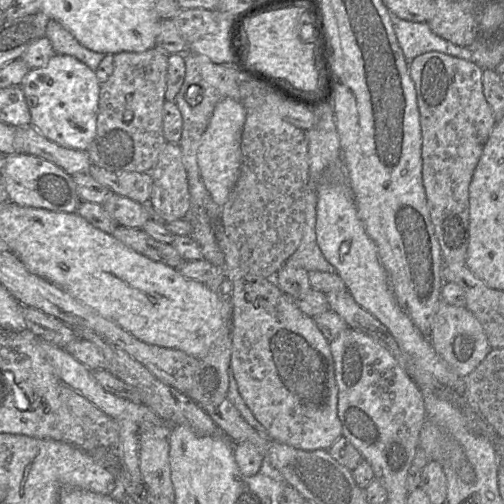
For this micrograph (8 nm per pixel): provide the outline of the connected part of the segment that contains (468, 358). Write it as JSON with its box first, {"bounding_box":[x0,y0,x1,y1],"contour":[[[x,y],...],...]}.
{"bounding_box":[430,300,493,378],"contour":[[[440,300],[432,320],[430,341],[439,356],[462,378],[468,376],[493,349],[476,316],[467,307]]]}

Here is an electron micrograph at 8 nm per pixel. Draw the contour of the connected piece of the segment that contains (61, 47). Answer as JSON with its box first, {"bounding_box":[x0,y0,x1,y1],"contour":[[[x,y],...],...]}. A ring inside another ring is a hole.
{"bounding_box":[46,20,106,71],"contour":[[[49,20],[46,35],[53,47],[55,54],[71,55],[96,71],[106,54],[94,52],[83,45],[59,22]]]}

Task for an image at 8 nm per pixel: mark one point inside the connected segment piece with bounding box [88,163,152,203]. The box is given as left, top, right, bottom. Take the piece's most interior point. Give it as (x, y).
(137, 186)

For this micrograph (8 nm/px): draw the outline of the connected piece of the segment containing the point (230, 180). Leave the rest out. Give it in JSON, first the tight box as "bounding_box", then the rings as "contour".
{"bounding_box":[197,98,246,207],"contour":[[[225,98],[215,106],[210,122],[201,137],[197,151],[200,175],[211,198],[219,207],[227,202],[240,175],[241,138],[245,120],[246,112],[242,103]]]}

